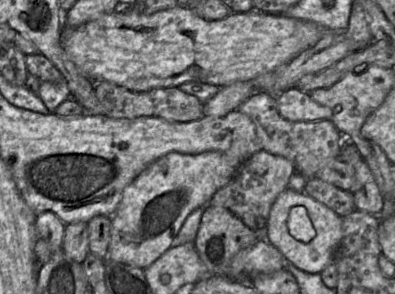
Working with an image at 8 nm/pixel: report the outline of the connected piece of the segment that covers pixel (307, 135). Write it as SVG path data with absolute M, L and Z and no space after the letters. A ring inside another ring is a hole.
M267 91L256 92L245 100L238 109L255 124L256 134L262 149L288 159L295 170L307 179L316 174L330 160L338 158L344 136L330 120L293 122L283 118L277 109L276 94Z

